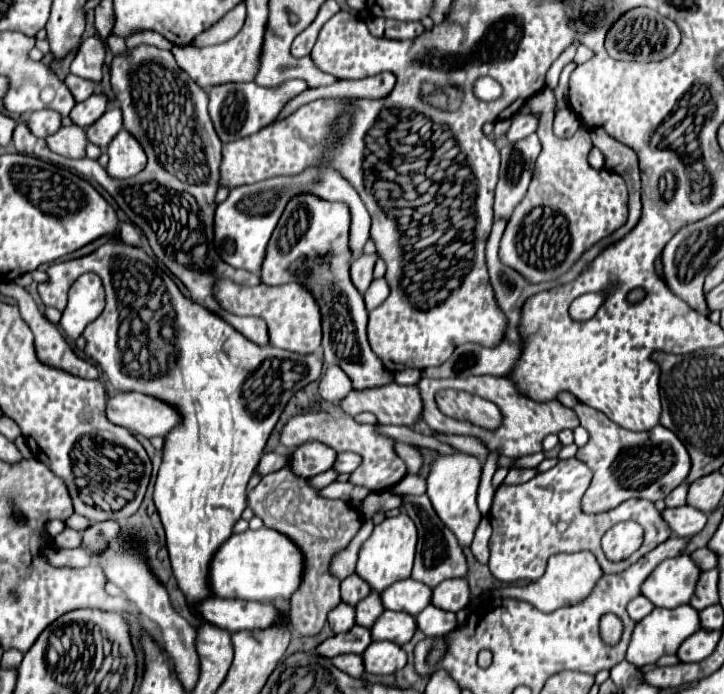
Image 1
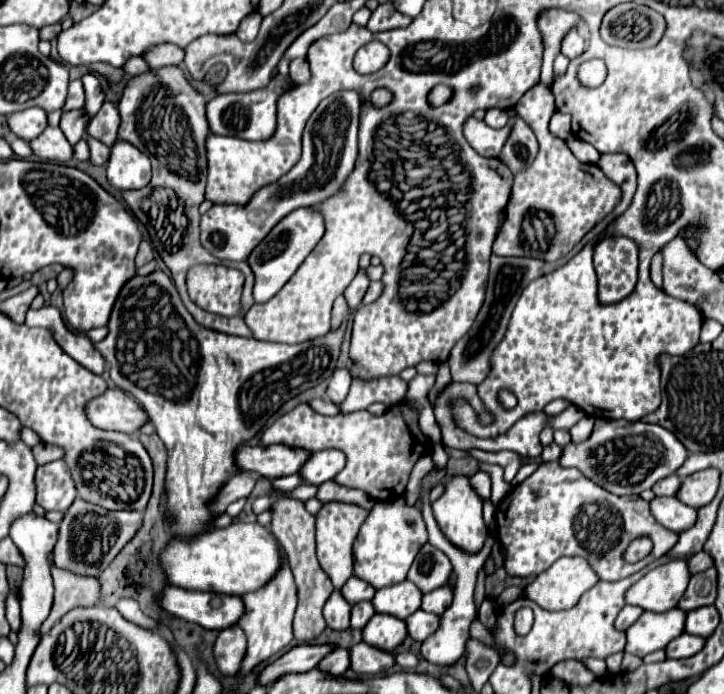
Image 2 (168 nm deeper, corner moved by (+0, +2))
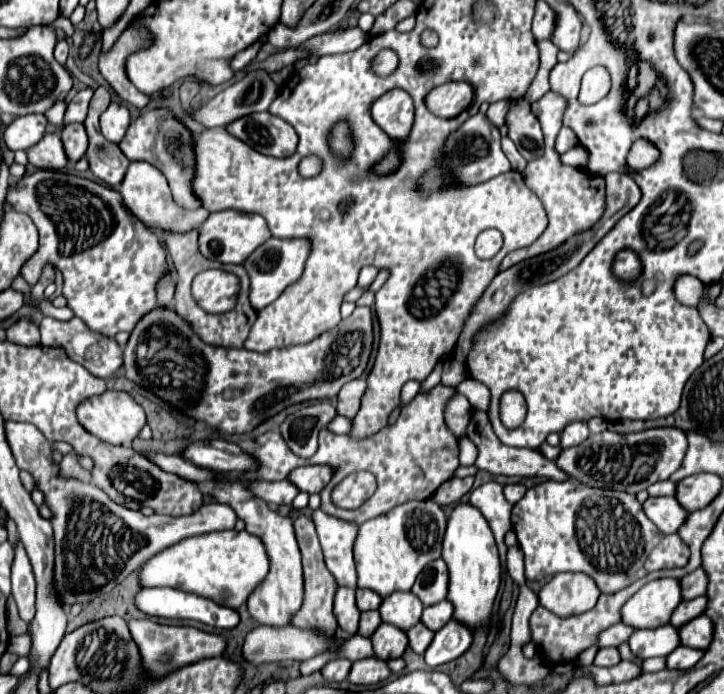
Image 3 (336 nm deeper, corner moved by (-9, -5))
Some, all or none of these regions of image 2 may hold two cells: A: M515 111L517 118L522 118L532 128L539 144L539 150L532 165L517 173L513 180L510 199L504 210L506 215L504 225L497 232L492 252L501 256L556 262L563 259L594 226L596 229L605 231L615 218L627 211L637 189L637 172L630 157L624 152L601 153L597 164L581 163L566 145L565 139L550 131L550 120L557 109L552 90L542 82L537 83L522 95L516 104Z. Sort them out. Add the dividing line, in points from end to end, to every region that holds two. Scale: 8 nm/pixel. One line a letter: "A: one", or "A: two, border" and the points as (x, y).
A: two, border (597, 163), (602, 172), (619, 187), (620, 200), (615, 208), (595, 225)

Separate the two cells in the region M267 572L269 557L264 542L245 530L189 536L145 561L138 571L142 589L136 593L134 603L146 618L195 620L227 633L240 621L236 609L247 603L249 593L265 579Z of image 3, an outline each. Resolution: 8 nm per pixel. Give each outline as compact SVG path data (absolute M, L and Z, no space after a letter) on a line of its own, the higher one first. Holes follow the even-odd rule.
M223 530L189 536L155 553L138 571L142 588L168 587L213 600L226 608L237 609L247 603L249 593L269 572L269 557L264 542L247 531Z
M168 587L142 588L136 593L134 603L137 610L146 614L146 618L158 616L175 620L195 620L207 626L212 626L221 633L227 633L229 629L235 629L240 621L240 615L236 609L226 608L224 605L213 603L213 600Z

